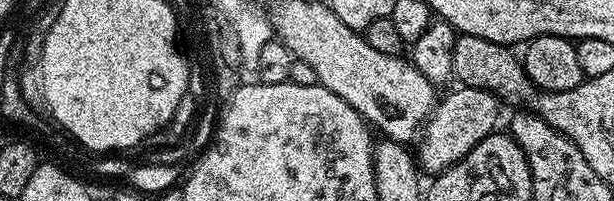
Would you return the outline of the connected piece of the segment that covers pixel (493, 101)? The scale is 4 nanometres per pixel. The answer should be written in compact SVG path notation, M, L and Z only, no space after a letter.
M455 87L455 92L450 92L446 97L439 99L434 105L434 110L425 122L425 125L416 141L416 163L423 173L437 174L448 170L456 162L460 162L473 148L486 136L499 127L498 107L500 101L492 92L485 92L483 88Z

